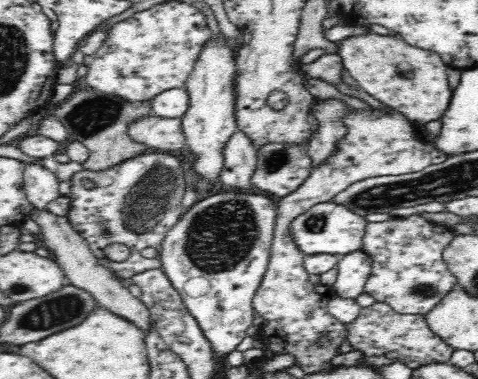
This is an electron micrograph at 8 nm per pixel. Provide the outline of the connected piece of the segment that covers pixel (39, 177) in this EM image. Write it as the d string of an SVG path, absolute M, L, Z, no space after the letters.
M25 162L23 171L24 191L35 211L46 211L45 207L60 196L59 180L48 168L38 162Z

